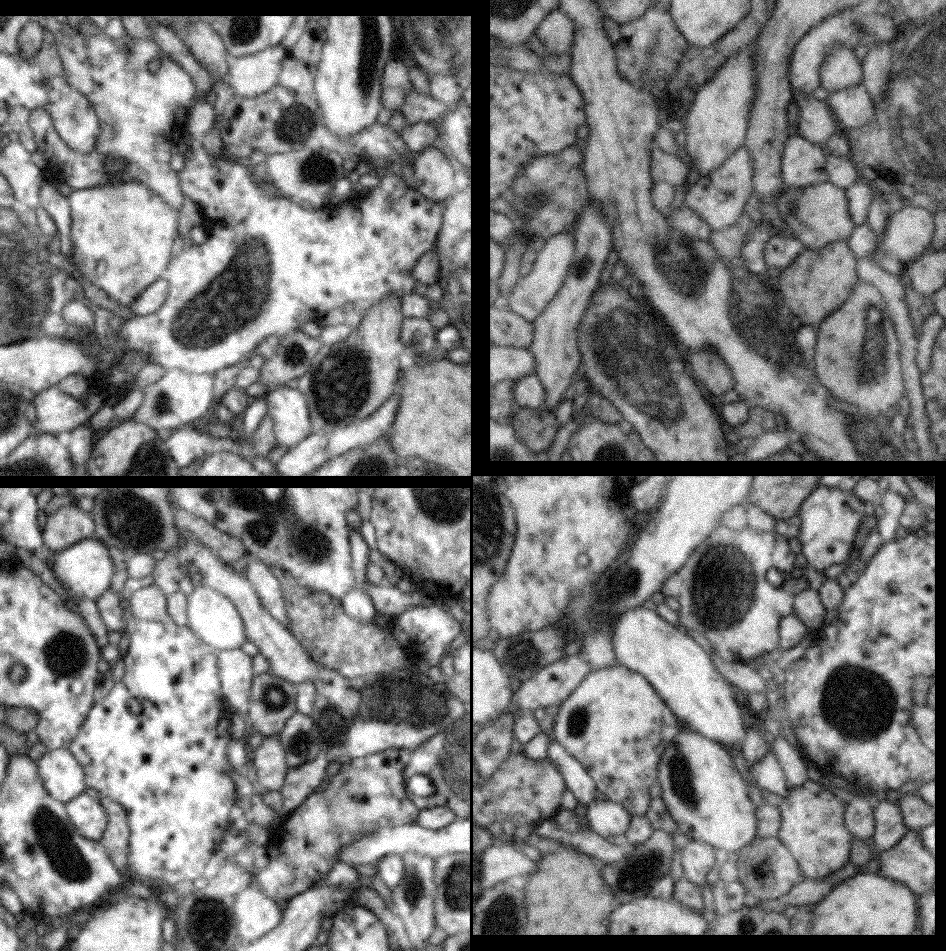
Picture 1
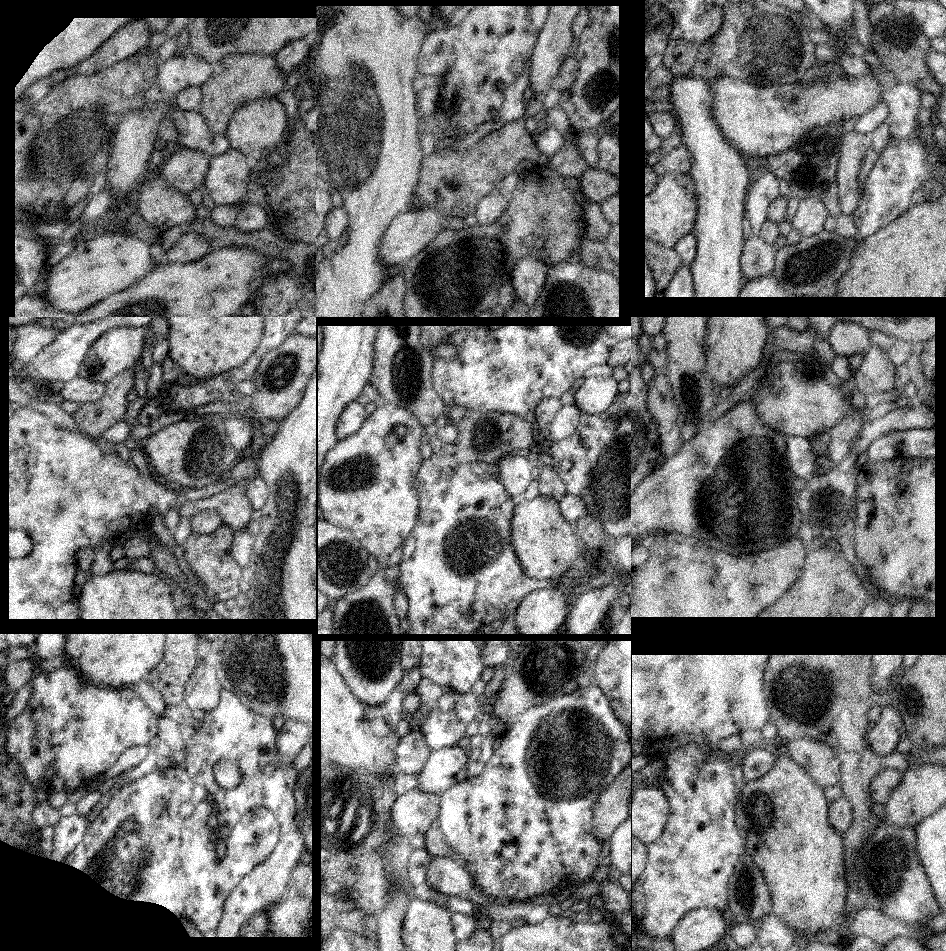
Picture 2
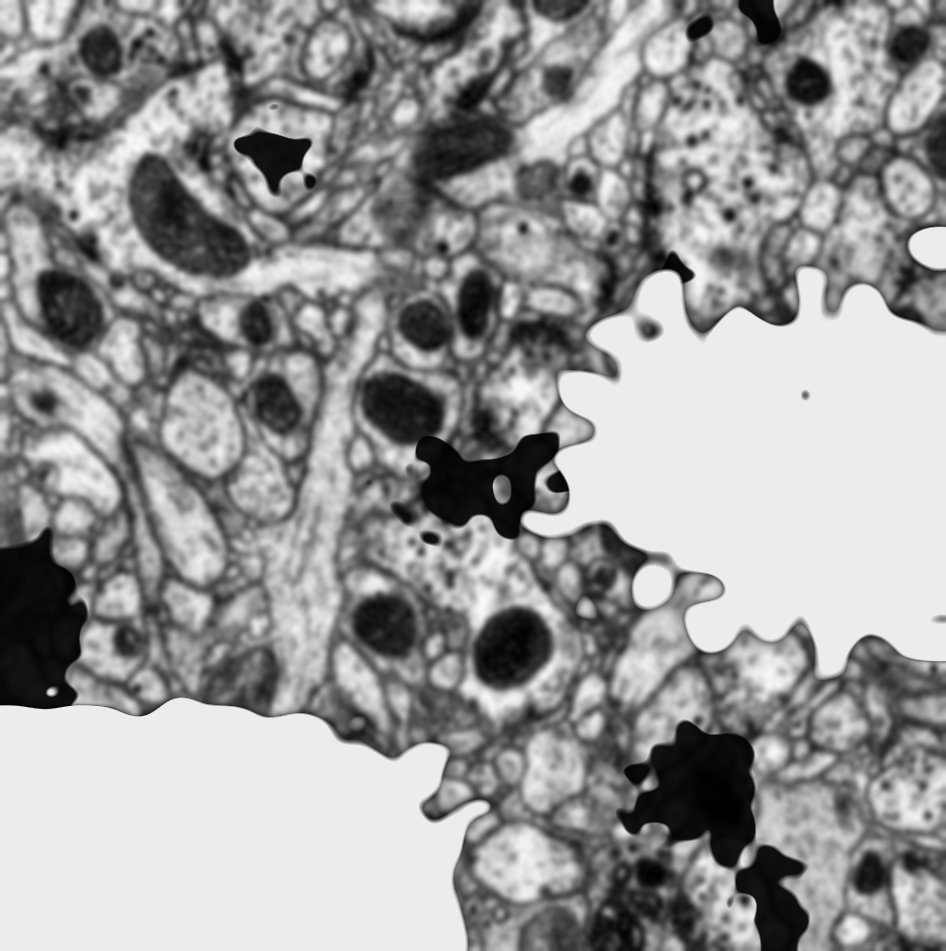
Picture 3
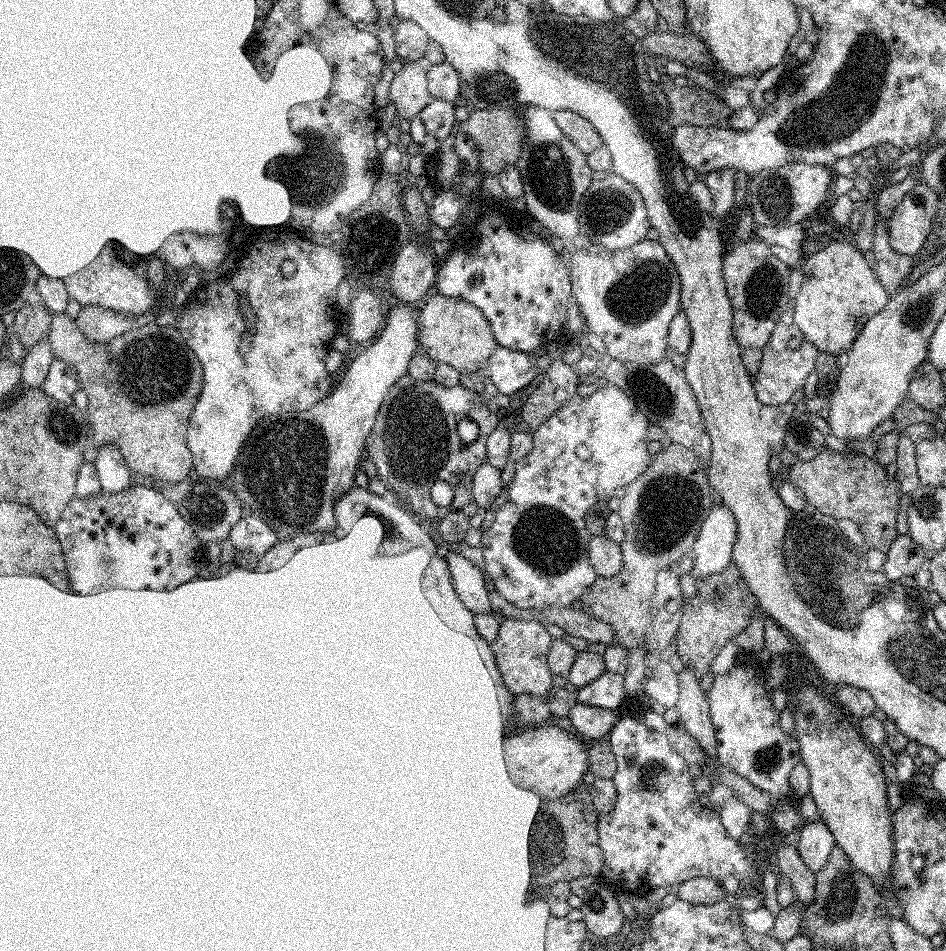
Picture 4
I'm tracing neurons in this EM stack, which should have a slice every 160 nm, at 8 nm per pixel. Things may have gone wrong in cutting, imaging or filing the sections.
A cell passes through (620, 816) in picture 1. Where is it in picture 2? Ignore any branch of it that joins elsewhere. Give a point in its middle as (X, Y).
(847, 338)

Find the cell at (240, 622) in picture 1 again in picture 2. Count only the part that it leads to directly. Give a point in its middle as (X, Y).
(426, 928)

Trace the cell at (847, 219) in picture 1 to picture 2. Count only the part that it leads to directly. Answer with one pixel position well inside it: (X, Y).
(256, 128)

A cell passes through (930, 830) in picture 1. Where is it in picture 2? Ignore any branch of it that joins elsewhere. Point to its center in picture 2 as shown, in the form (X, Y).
(612, 158)

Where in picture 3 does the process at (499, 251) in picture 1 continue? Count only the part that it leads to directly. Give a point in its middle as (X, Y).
(442, 675)

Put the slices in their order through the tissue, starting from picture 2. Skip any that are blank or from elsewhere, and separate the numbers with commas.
2, 4, 3, 1

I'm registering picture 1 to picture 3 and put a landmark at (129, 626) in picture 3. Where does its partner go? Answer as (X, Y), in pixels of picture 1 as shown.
(791, 191)

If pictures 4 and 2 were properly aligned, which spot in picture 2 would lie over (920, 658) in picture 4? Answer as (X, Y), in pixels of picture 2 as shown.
(321, 10)

